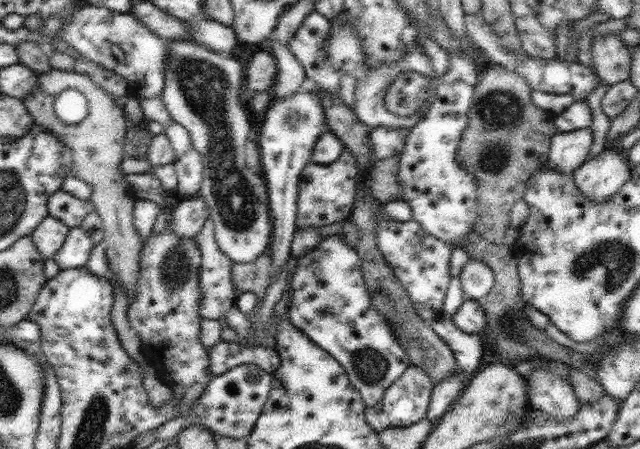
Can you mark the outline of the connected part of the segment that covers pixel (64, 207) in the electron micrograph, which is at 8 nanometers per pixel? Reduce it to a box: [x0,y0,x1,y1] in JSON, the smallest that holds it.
[47,189,95,228]

